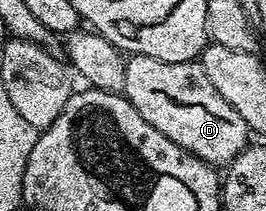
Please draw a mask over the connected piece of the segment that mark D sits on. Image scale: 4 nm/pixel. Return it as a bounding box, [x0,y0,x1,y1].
[123,56,250,167]

